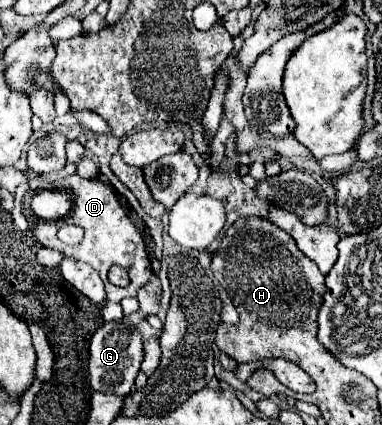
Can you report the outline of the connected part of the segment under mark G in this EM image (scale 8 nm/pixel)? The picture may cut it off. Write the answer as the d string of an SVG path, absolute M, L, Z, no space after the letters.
M125 319L105 323L103 327L99 327L93 333L91 345L89 345L87 377L89 377L91 389L99 391L99 393L107 393L107 395L125 397L133 389L135 377L141 367L141 359L143 359L143 339L141 339L139 331Z

